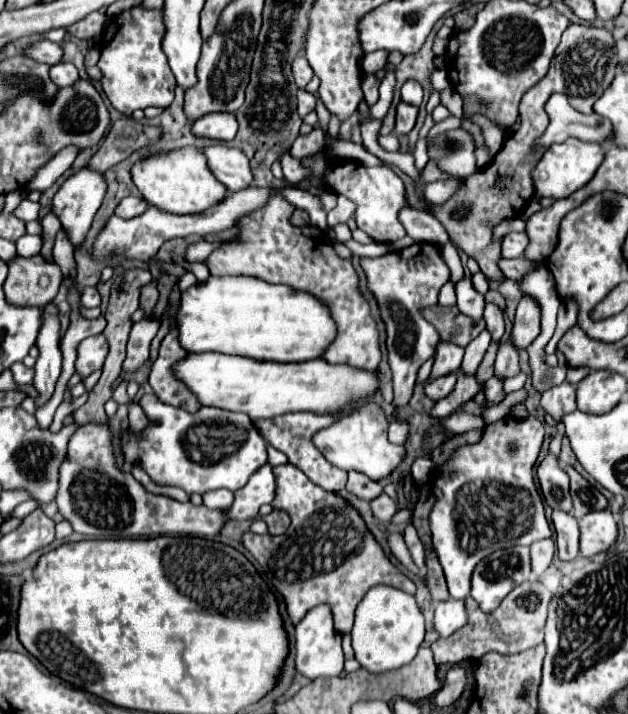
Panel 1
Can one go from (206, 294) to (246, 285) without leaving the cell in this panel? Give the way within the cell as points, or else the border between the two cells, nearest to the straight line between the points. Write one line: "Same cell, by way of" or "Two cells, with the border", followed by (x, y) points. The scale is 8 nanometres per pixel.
Same cell, by way of (231, 300)

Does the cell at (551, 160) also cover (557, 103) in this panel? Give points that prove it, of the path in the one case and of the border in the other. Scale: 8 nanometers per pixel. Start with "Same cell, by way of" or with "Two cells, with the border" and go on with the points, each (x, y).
Two cells, with the border (545, 150), (549, 149), (553, 144), (563, 143), (572, 137), (579, 138), (579, 140), (585, 142), (597, 142), (597, 144), (605, 145)

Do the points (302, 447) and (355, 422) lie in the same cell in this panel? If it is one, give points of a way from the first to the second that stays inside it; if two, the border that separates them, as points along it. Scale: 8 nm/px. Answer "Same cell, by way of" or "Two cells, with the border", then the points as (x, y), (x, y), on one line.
Two cells, with the border (337, 417), (337, 421), (332, 426), (319, 430), (312, 437), (312, 441), (333, 466), (346, 470), (348, 473)

